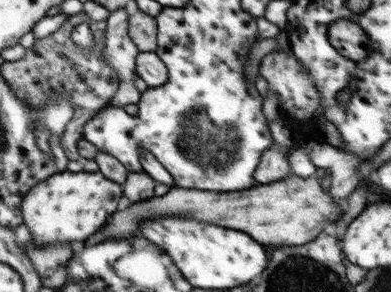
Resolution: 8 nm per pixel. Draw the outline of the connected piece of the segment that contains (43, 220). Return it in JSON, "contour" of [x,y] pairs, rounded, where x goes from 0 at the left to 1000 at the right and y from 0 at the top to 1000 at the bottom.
{"contour":[[[256,586],[146,592],[87,634],[66,658],[54,692],[61,771],[77,791],[79,818],[113,849],[113,839],[164,839],[184,825],[220,825],[240,805],[281,729],[297,723],[297,702],[312,675],[312,647],[292,616],[276,613]]]}

